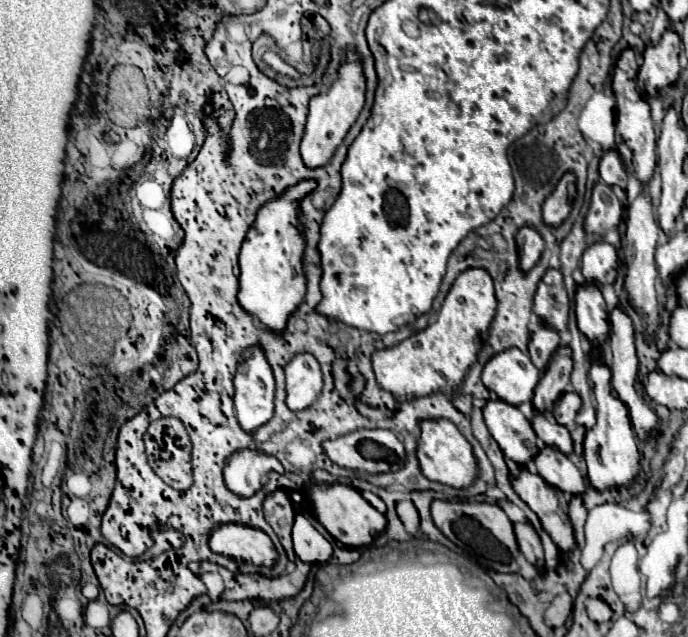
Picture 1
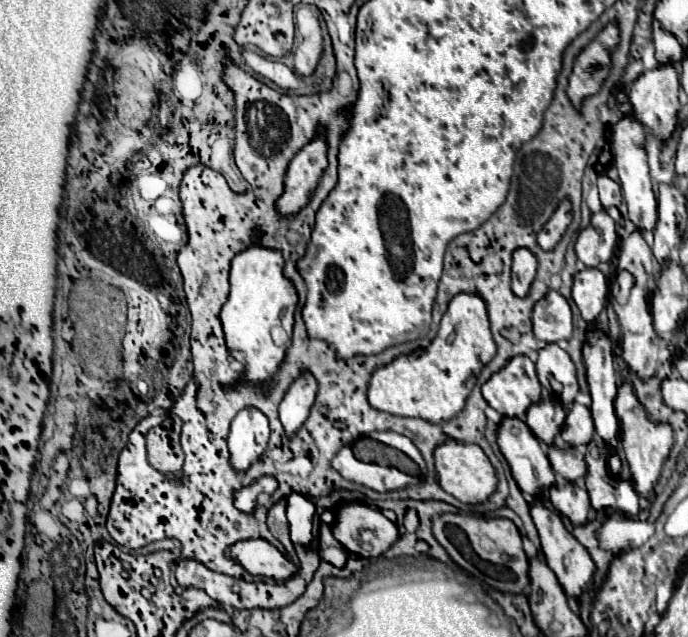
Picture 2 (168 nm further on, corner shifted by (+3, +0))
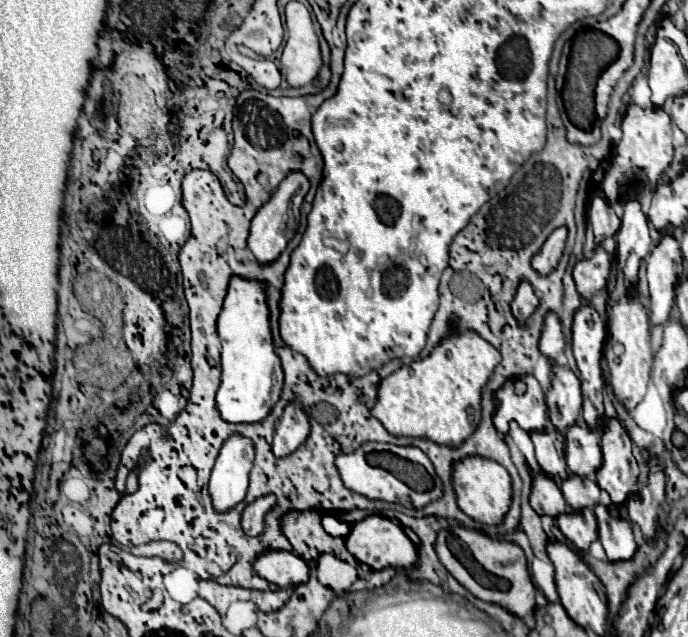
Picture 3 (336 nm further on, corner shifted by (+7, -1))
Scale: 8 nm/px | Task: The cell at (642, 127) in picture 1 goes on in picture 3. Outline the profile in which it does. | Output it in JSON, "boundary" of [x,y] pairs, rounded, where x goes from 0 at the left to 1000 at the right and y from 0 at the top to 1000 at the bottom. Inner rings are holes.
{"boundary":[[[923,311],[911,314],[908,320],[908,336],[897,364],[897,383],[897,411],[914,443],[914,436],[929,427],[932,408],[938,408],[946,396],[943,349]]]}

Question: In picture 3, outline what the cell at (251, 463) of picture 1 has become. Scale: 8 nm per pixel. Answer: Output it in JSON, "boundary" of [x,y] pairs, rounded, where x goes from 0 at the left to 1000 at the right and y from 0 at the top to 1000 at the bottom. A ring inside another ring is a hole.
{"boundary":[[[379,779],[353,801],[350,829],[359,841],[376,841],[385,832],[385,810],[403,791],[400,779]]]}

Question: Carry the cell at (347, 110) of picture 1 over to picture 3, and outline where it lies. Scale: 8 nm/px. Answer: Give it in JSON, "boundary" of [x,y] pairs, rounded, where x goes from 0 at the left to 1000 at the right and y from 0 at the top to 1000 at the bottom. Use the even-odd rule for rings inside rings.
{"boundary":[[[423,270],[397,301],[394,314],[376,327],[371,342],[365,345],[362,358],[362,374],[359,374],[359,389],[368,396],[371,408],[376,414],[394,414],[406,405],[406,399],[414,392],[420,377],[429,370],[432,355],[435,355],[435,327],[449,298],[449,283],[438,270]]]}

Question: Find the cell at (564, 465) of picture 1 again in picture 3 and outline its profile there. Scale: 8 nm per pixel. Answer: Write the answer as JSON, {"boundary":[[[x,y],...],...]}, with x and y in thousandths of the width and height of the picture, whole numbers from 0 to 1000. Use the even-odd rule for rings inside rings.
{"boundary":[[[859,797],[850,804],[824,804],[810,813],[813,832],[839,863],[856,863],[859,851],[868,848],[868,813]]]}

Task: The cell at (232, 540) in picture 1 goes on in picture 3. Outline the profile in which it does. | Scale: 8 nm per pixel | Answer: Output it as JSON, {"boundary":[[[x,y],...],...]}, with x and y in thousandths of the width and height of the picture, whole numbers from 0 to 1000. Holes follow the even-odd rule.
{"boundary":[[[385,867],[371,882],[371,898],[403,920],[435,920],[449,911],[446,882],[426,867]]]}

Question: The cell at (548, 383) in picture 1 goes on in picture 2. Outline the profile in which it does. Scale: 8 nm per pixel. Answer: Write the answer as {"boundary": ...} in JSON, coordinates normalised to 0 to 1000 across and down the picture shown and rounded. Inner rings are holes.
{"boundary":[[[807,623],[786,626],[786,630],[775,633],[766,642],[766,658],[763,658],[763,664],[769,667],[769,673],[783,689],[789,689],[789,695],[795,695],[795,699],[807,692],[807,686],[810,686],[818,661],[821,661],[821,639]]]}

